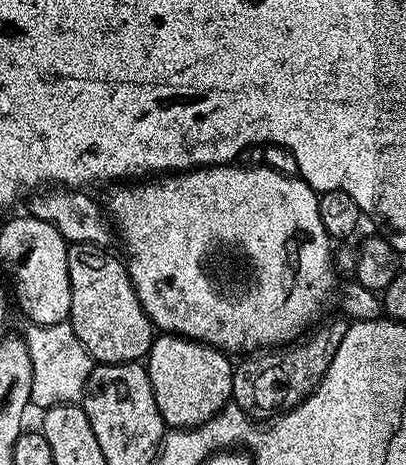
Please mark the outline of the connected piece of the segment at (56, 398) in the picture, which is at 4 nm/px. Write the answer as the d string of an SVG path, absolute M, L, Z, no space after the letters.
M65 320L53 324L37 324L24 331L23 337L33 365L33 385L30 389L32 405L46 410L49 407L80 403L95 362L73 332L71 324Z

